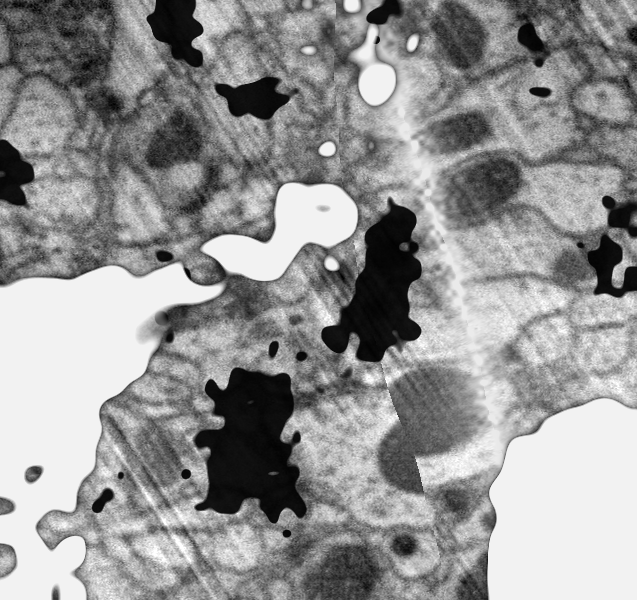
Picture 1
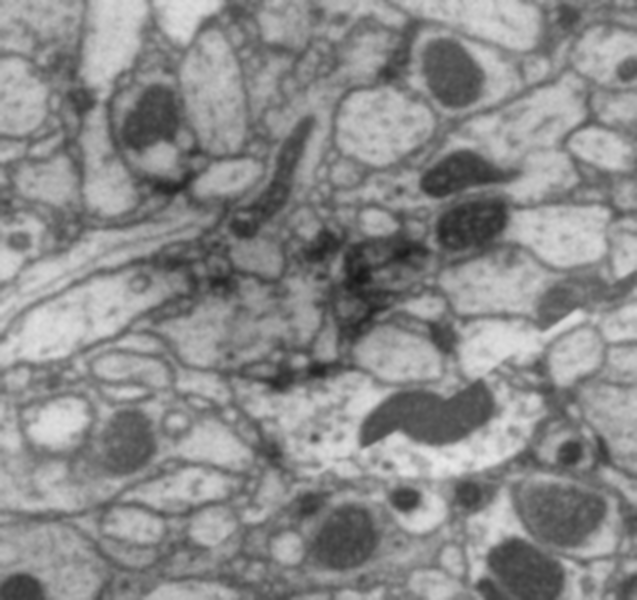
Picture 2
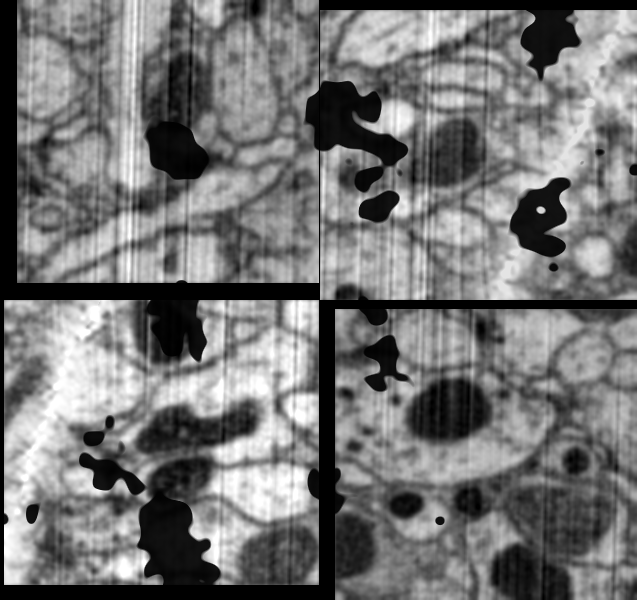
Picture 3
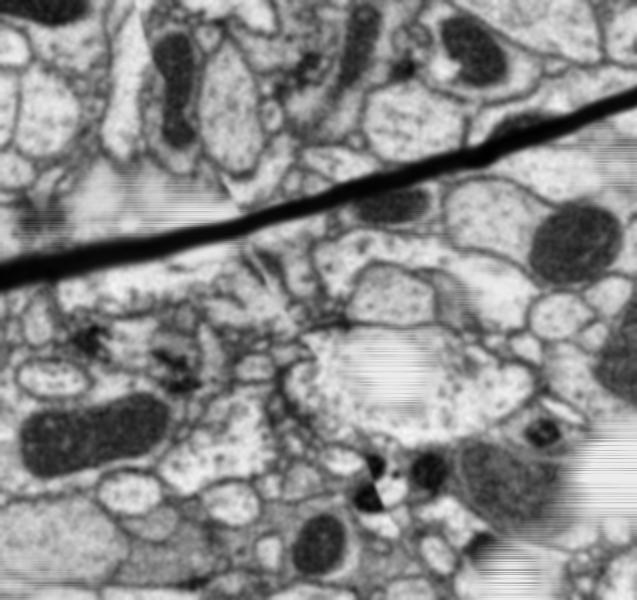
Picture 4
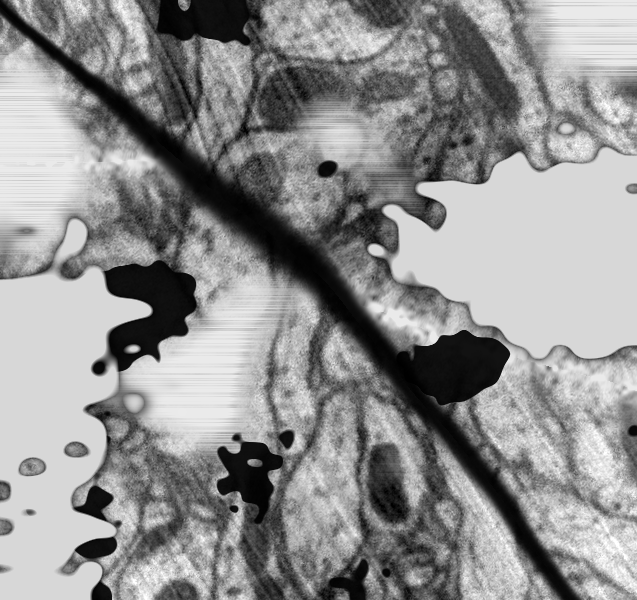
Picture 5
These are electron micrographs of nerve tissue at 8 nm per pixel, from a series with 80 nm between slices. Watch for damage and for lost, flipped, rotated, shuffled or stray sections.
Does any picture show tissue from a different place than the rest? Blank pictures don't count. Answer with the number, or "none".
5

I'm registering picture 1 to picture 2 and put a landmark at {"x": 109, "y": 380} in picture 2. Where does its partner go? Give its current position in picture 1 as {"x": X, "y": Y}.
{"x": 133, "y": 398}

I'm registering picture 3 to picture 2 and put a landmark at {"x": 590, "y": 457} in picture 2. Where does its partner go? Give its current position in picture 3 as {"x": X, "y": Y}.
{"x": 594, "y": 466}

